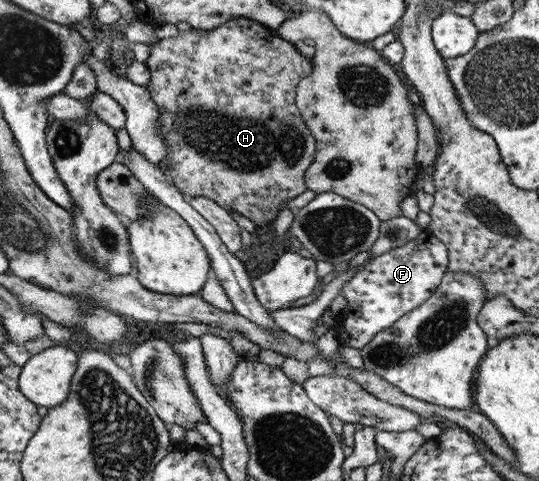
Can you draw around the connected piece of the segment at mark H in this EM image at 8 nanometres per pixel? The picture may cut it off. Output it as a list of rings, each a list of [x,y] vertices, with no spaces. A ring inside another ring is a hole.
[[[238,16],[209,30],[206,37],[198,37],[195,29],[191,28],[191,31],[178,31],[176,37],[157,39],[154,44],[149,45],[149,55],[145,65],[149,72],[149,80],[144,88],[150,93],[152,102],[157,108],[156,126],[167,148],[167,156],[163,162],[167,166],[166,174],[183,195],[187,198],[205,196],[224,208],[226,212],[231,208],[251,220],[254,225],[264,225],[272,222],[277,212],[286,208],[285,204],[289,200],[307,189],[303,178],[315,153],[315,140],[302,124],[303,120],[295,105],[295,88],[300,79],[310,74],[312,67],[310,59],[300,55],[293,43],[282,40],[273,29],[268,29],[257,21]]]

